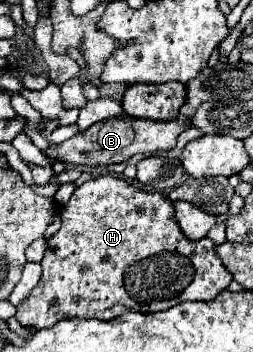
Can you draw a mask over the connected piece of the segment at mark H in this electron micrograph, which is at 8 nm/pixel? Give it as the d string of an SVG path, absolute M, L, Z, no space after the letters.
M105 175L105 177L97 177L97 179L91 179L87 181L85 185L77 187L75 193L71 195L69 203L61 207L61 229L47 239L47 251L45 251L45 257L41 261L42 275L36 288L29 293L27 301L23 305L17 307L17 321L23 325L23 327L33 327L33 329L45 329L45 327L53 327L55 323L63 321L63 319L115 319L119 315L123 315L125 311L141 311L141 313L157 313L157 311L165 311L173 305L179 305L183 301L211 301L215 299L223 289L229 287L229 283L233 281L231 273L223 267L221 259L217 257L215 253L215 243L207 237L199 239L199 241L191 241L187 239L177 221L175 221L175 209L173 209L173 203L157 193L157 191L143 191L143 189L137 189L133 185L129 185L125 179L121 177L113 177L113 175Z

